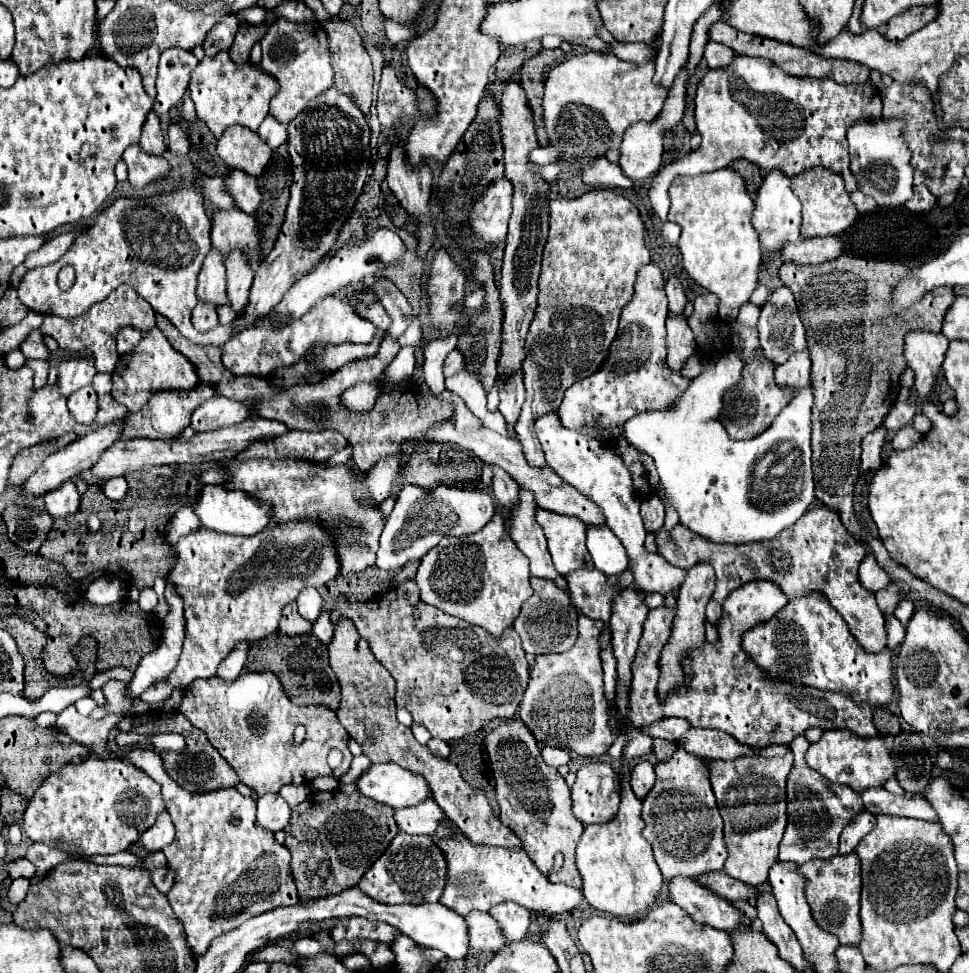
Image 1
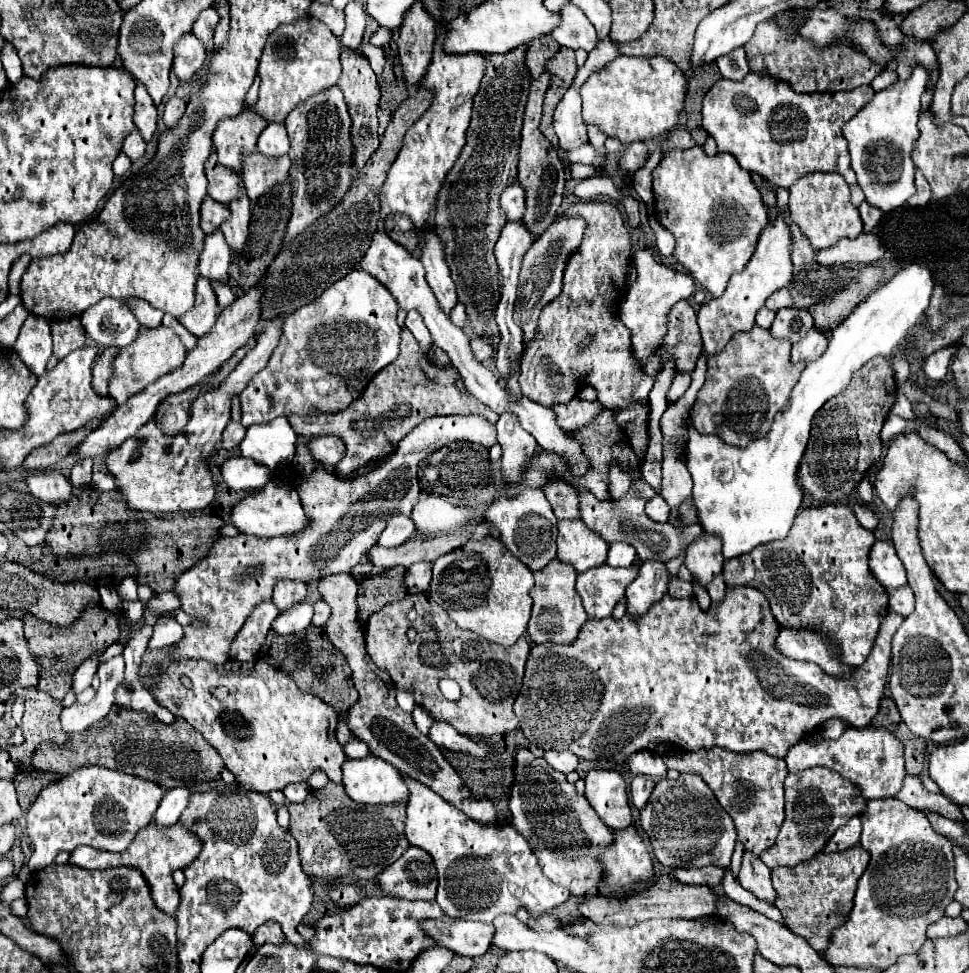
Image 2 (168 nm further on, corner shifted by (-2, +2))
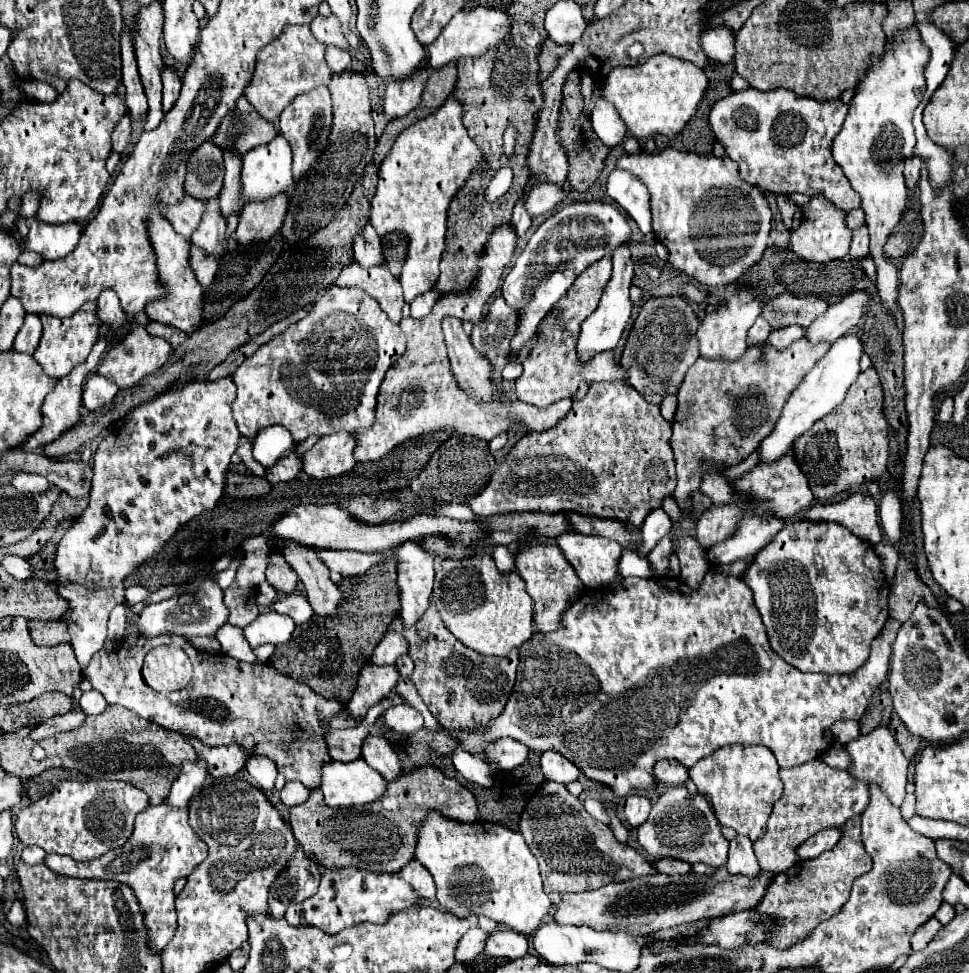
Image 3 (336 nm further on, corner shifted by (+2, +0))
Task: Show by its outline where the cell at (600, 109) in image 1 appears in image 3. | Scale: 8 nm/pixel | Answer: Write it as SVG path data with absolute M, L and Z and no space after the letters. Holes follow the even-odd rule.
M658 54L642 64L616 66L600 86L600 94L606 102L614 104L620 118L626 124L626 134L632 138L654 138L664 134L668 138L682 132L686 122L696 112L702 94L708 86L706 74L680 58Z

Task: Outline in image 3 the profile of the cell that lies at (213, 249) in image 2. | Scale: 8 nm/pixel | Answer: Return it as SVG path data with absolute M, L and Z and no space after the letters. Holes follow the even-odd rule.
M218 198L206 202L206 218L202 218L198 230L190 236L190 242L196 248L202 248L210 252L214 258L220 258L220 254L226 248L226 220L222 218L218 210Z

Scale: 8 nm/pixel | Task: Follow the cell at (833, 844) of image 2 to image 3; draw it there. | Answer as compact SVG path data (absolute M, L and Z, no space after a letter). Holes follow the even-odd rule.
M830 828L830 830L822 830L822 834L816 834L814 838L810 838L810 842L806 842L806 846L798 848L798 858L800 860L808 860L808 858L816 858L826 850L832 850L838 840L842 838L842 828Z

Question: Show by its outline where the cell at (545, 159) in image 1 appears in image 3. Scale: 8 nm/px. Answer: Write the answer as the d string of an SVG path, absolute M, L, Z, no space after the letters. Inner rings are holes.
M666 148L658 154L624 154L616 160L616 168L632 172L650 192L652 226L656 240L668 248L668 264L696 278L706 290L722 290L746 274L764 254L772 222L772 210L760 188L742 182L738 164L728 156L700 156Z

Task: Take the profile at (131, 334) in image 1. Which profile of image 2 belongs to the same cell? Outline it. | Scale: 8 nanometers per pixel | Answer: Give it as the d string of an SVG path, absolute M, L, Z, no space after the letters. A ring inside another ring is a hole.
M100 300L96 304L94 314L92 314L92 306L82 314L82 324L98 346L118 346L118 348L128 346L130 342L134 342L134 338L138 336L138 330L140 330L140 324L138 324L134 312L128 308L126 300Z

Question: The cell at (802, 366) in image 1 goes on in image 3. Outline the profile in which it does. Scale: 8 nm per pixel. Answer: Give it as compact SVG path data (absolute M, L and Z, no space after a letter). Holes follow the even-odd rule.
M850 294L842 302L830 306L826 314L816 318L810 328L806 328L806 340L810 344L818 342L834 342L842 334L846 334L850 328L854 328L868 306L866 294Z

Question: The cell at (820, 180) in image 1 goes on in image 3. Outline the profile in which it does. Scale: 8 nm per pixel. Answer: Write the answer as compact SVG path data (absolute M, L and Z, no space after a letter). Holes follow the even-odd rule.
M824 194L810 196L810 202L800 206L794 216L794 228L792 228L792 250L814 262L830 262L836 258L844 258L850 250L852 230L846 226L846 212L834 206Z

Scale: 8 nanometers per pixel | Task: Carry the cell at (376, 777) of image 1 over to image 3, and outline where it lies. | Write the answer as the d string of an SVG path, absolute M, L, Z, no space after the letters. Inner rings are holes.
M366 760L330 762L322 770L324 800L330 806L364 806L384 796L388 782Z

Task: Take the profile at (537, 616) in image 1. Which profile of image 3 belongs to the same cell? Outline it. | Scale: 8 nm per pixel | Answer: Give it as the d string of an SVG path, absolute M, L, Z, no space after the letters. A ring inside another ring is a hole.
M532 546L520 550L516 558L518 574L526 582L526 592L534 600L534 624L536 632L548 634L558 628L562 628L562 616L564 612L582 596L584 586L582 580L574 574L574 568L562 558L562 552L558 546Z

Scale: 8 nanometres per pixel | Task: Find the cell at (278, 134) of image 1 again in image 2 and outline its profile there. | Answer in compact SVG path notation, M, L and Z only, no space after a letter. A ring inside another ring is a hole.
M270 122L262 130L262 134L258 138L258 146L256 146L256 150L262 156L270 156L270 158L280 158L280 156L288 154L288 148L290 148L290 142L288 142L286 128L284 128L284 124L276 124L276 122Z

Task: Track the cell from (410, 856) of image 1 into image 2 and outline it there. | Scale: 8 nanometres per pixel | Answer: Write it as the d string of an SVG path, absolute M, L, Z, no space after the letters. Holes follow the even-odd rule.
M410 846L402 858L378 874L378 884L384 892L406 900L434 900L436 898L436 866L432 858Z

